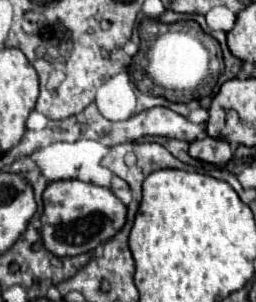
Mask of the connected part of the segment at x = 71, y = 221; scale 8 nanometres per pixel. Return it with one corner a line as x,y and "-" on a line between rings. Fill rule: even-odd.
78,179
54,181
46,187
42,199
44,211
40,217
42,221
40,237
44,241
44,247
58,257
90,253
100,243
112,239
126,223
126,207
106,187
84,183
-
66,229
68,229
68,243
66,243

